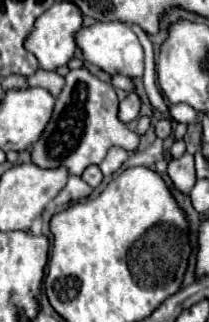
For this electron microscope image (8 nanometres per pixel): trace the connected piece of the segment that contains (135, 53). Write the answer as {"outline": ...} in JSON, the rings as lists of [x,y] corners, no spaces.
{"outline":[[[95,22],[77,32],[77,46],[87,62],[99,66],[107,74],[123,74],[129,78],[143,76],[143,48],[139,38],[123,22]]]}

